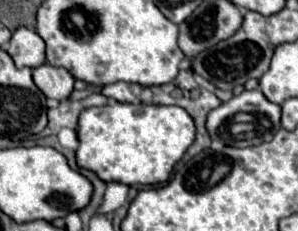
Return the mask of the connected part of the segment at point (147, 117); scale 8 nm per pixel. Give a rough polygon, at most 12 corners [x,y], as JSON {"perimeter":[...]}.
{"perimeter":[[109,102],[77,124],[77,164],[161,184],[195,140],[179,106]]}

